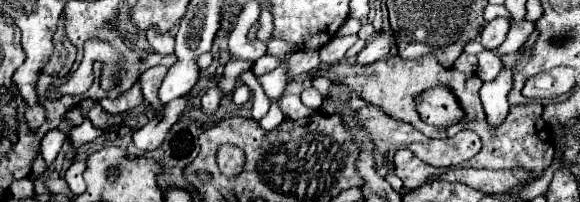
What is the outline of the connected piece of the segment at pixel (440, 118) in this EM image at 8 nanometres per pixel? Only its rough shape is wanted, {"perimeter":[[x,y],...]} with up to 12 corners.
{"perimeter":[[448,86],[418,94],[424,122],[450,128],[464,110]]}

